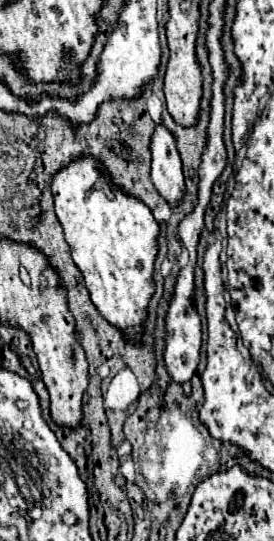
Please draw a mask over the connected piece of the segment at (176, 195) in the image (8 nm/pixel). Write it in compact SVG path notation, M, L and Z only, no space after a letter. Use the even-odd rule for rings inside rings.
M164 125L156 127L150 149L152 149L152 183L158 189L158 193L168 201L168 205L176 207L186 193L186 183L174 137Z

